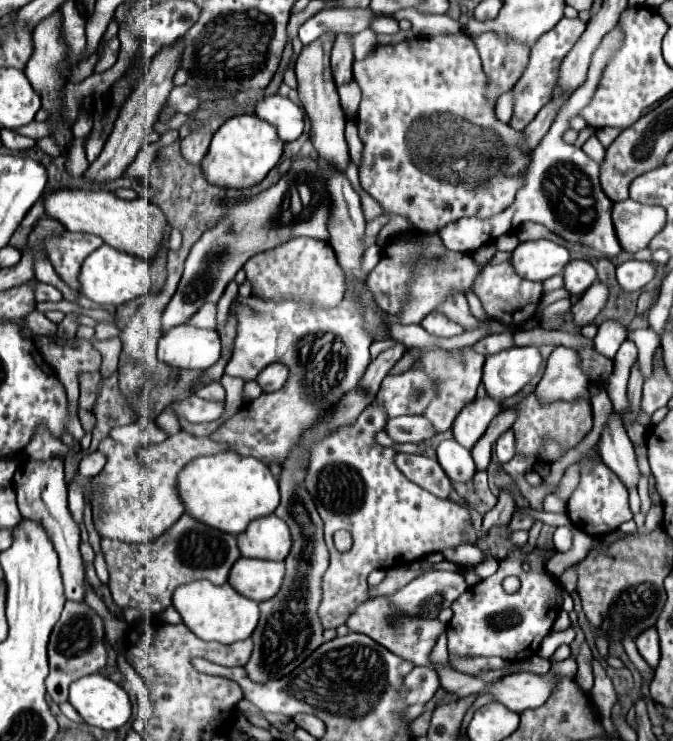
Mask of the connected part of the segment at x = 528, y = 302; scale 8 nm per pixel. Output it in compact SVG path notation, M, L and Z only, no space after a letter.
M502 262L502 264L496 264L496 266L488 264L482 270L482 274L476 280L474 292L480 298L484 310L492 318L496 318L496 320L500 320L500 322L504 322L508 326L518 326L518 324L526 322L528 318L534 316L534 312L536 312L536 308L540 304L540 298L542 298L542 284L534 284L530 280L520 278L514 272L510 262Z

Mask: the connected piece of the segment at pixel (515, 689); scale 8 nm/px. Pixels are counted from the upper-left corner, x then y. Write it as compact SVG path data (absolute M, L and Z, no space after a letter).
M572 658L552 662L552 668L546 674L518 672L504 676L486 692L494 694L496 702L504 704L508 710L520 714L528 708L542 706L550 696L550 690L554 690L554 684L566 676L576 676L576 662Z

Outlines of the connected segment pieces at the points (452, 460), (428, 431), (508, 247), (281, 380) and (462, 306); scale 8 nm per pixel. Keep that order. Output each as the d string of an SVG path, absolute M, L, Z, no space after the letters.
M444 440L436 448L436 456L438 464L452 482L470 482L474 478L476 468L470 450L460 446L456 440Z
M398 416L388 420L386 424L386 432L390 434L390 438L394 438L396 442L424 442L430 440L432 436L436 436L434 426L430 426L430 420L424 420L424 416Z
M506 234L506 236L500 236L498 240L496 240L496 246L498 246L498 250L502 250L502 252L512 252L516 246L518 246L518 236L516 234Z
M270 364L256 376L256 382L260 384L262 392L276 392L286 384L286 378L288 368L284 364Z
M462 292L450 296L448 300L444 300L440 306L438 306L440 312L446 312L446 316L450 320L454 320L456 324L460 324L464 330L474 330L478 328L478 320L470 314L470 308L468 308L468 302L466 302L466 296Z

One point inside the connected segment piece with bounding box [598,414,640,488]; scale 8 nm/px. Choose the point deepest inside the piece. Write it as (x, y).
(616, 450)

